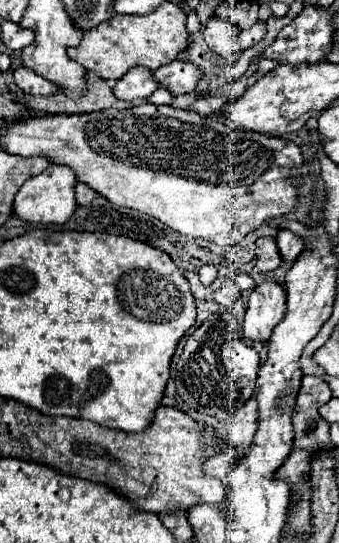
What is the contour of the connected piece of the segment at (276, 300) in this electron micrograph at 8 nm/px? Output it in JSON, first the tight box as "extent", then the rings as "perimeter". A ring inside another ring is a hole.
{"extent":[242,281,286,341],"perimeter":[[[264,281],[256,285],[248,299],[242,333],[252,341],[268,341],[272,329],[286,313],[286,291],[282,285]]]}

